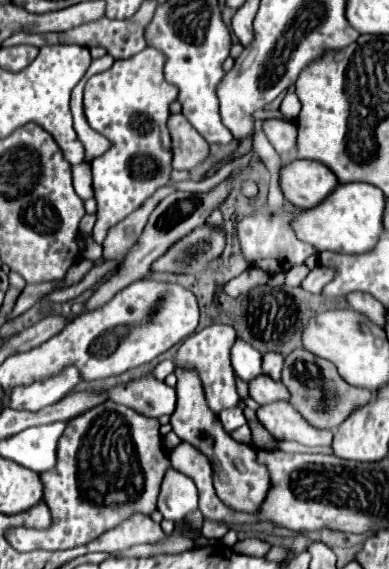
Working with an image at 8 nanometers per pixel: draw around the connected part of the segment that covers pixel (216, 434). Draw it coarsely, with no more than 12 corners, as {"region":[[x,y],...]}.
{"region":[[174,370],[172,430],[204,452],[216,496],[256,512],[270,490],[256,450],[204,402],[192,370]]}

